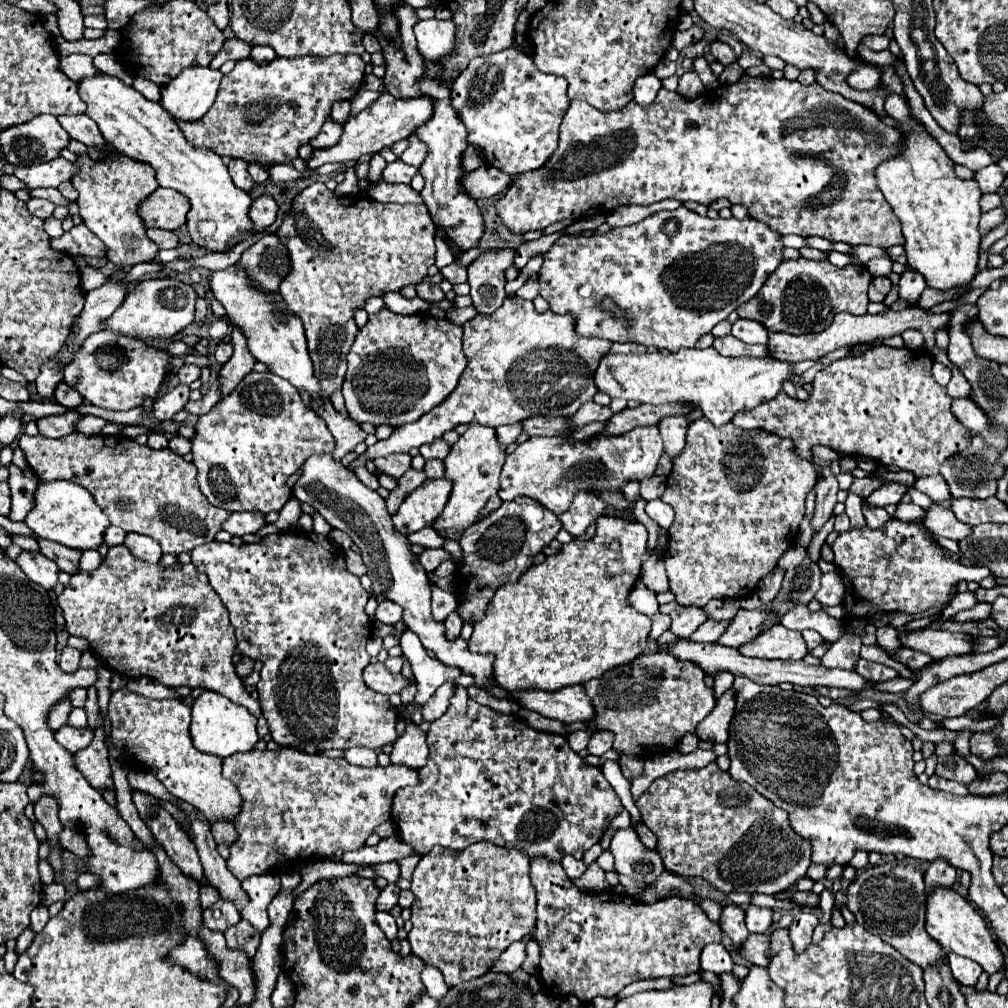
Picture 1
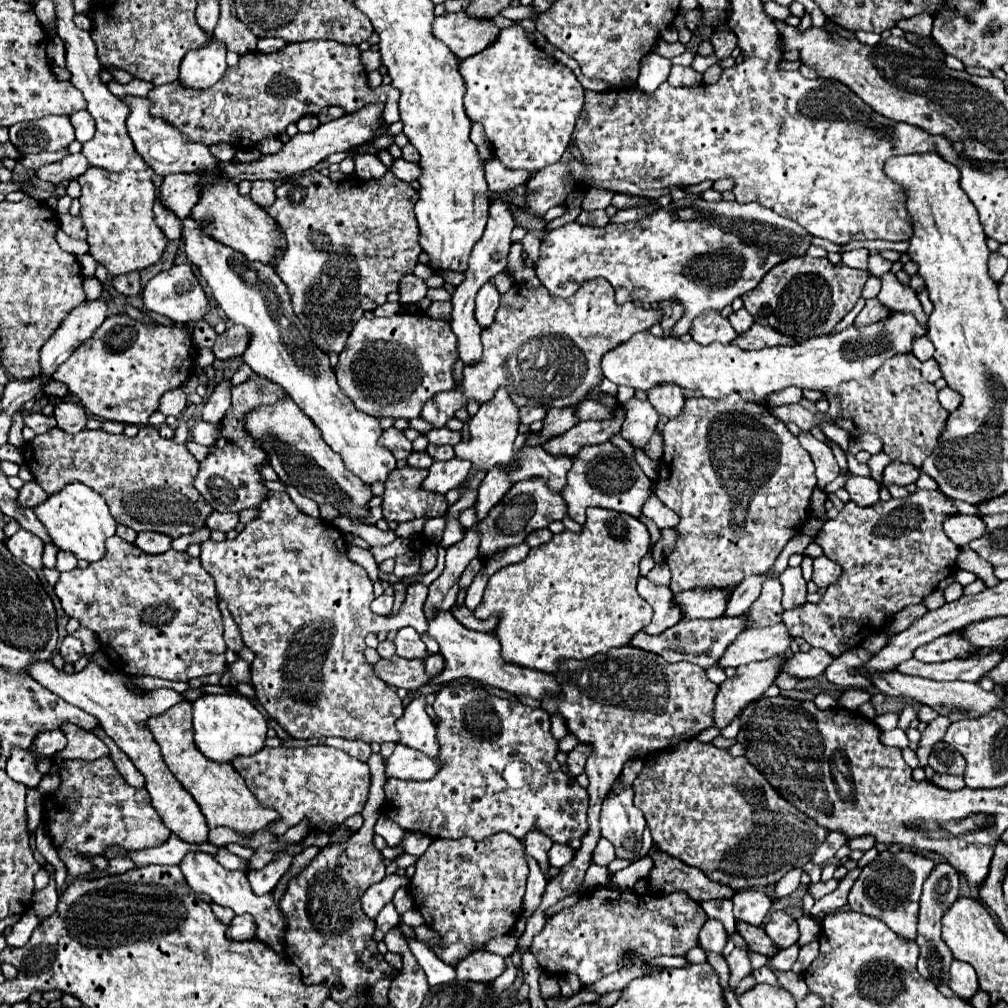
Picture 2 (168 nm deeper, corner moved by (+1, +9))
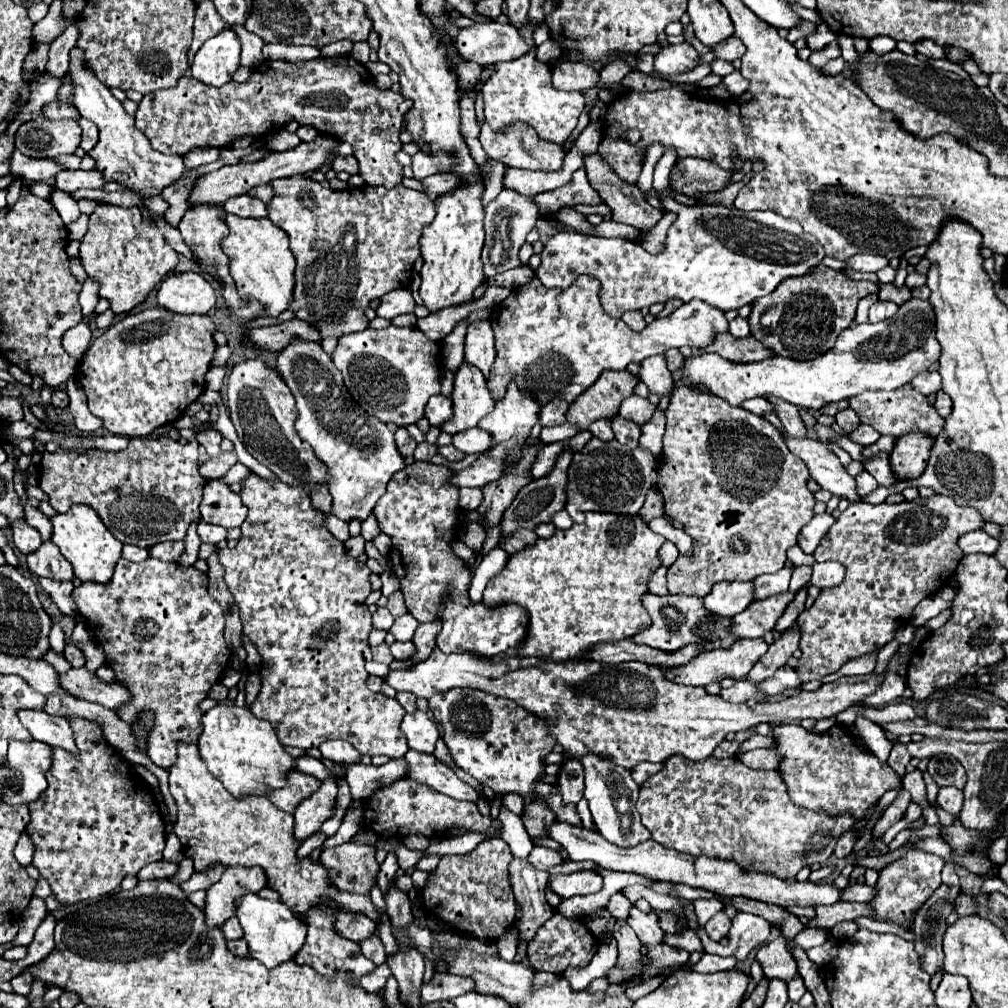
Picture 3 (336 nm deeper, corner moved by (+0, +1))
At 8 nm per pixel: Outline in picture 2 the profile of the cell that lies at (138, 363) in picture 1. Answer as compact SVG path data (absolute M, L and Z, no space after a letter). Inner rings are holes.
M116 314L108 316L84 342L84 346L78 346L74 354L54 372L52 378L64 382L94 416L120 424L146 426L150 414L158 410L162 394L180 388L194 374L194 362L196 348L184 324L144 324L140 320L132 320L128 314Z

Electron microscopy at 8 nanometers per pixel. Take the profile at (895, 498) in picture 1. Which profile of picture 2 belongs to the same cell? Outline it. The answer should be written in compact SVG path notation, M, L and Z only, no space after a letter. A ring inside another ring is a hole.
M892 460L886 468L884 468L884 482L882 486L888 484L898 484L898 486L908 486L912 482L916 482L920 476L920 468L912 466L912 464L904 464L898 460Z

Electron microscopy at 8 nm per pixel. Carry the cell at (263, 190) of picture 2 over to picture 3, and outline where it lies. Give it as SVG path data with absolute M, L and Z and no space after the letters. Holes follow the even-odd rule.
M265 184L265 186L257 186L257 188L253 188L251 192L249 192L253 198L259 198L261 202L269 202L271 198L273 198L273 188L271 188L271 184Z

